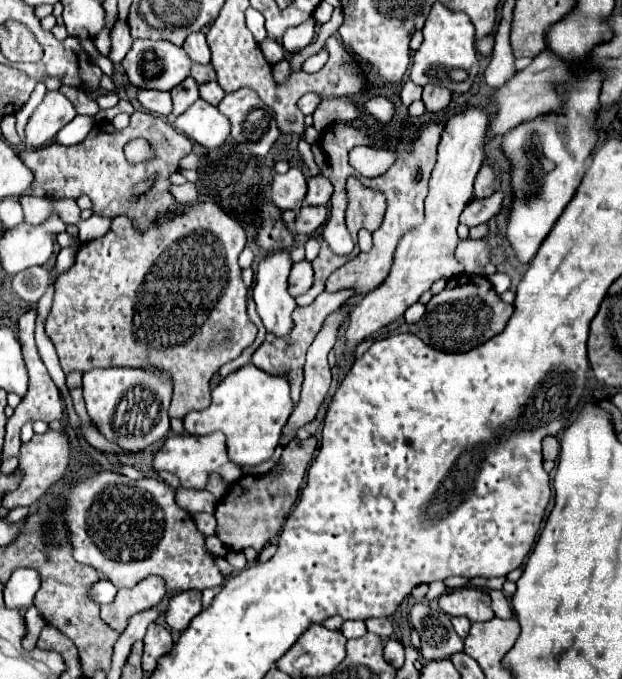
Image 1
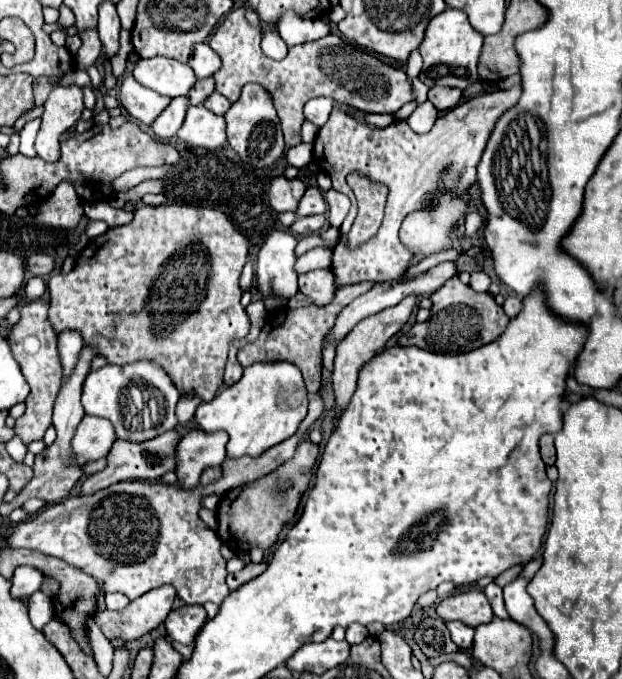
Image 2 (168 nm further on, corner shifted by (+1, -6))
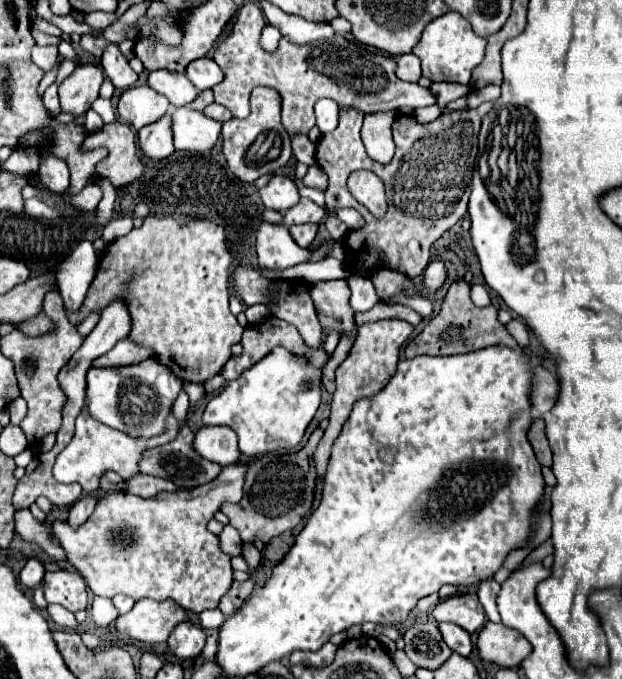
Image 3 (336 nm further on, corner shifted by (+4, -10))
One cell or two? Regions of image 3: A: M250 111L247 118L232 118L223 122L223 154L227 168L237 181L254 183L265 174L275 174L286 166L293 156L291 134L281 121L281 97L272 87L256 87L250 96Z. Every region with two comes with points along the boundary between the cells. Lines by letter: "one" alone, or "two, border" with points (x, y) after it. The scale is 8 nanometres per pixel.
A: one

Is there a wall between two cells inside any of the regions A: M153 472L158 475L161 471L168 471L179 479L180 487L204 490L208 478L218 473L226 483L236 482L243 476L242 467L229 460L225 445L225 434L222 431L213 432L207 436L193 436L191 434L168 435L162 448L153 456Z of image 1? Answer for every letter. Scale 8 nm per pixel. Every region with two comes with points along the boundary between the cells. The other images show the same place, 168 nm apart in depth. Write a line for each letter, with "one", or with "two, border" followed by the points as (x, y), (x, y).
A: one

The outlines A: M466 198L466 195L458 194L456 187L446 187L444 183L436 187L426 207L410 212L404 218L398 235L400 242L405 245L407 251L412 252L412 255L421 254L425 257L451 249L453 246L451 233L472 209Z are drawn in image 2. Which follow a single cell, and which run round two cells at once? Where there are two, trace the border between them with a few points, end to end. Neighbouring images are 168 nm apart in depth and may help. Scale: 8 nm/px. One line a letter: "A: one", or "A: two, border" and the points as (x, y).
A: one

